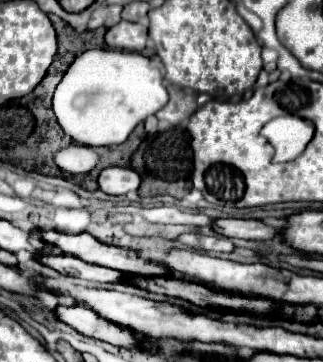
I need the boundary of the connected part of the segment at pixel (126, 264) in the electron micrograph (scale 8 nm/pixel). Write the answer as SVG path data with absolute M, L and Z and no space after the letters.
M38 230L40 238L56 246L62 254L76 256L88 264L106 266L124 274L136 274L136 276L166 276L170 274L164 266L158 262L148 262L144 258L138 258L134 250L108 246L94 236L82 232L82 234L64 234L56 230Z

